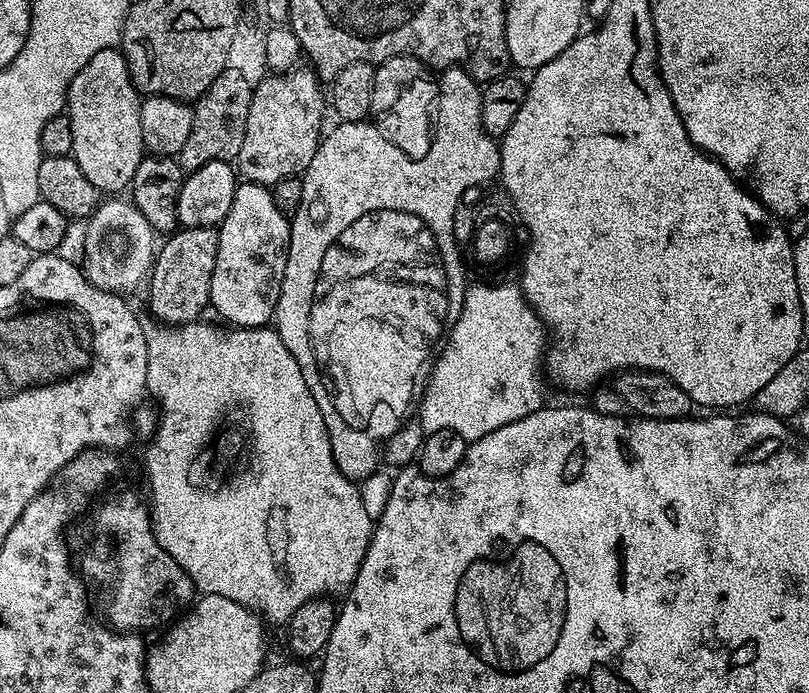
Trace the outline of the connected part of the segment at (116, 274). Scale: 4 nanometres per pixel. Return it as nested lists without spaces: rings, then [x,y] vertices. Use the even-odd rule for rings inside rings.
[[[108,198],[105,204],[104,201],[97,203],[96,211],[87,217],[82,271],[89,282],[102,290],[129,294],[139,284],[141,287],[151,273],[152,261],[158,251],[158,236],[131,199],[118,199],[122,198]]]

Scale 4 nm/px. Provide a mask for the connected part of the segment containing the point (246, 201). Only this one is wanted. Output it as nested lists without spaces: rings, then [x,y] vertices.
[[[240,182],[230,214],[218,225],[218,258],[210,278],[211,300],[274,300],[278,302],[290,246],[289,217],[274,206],[271,187]]]

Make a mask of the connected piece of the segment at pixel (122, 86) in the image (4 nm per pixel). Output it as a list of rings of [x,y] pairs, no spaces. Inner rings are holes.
[[[119,47],[98,50],[78,74],[74,74],[74,82],[68,87],[68,103],[66,115],[71,130],[71,155],[78,162],[82,174],[90,179],[91,184],[104,194],[118,194],[131,185],[133,176],[141,160],[145,157],[146,149],[142,138],[142,118],[140,117],[141,93],[136,91],[130,78],[130,70],[123,52]]]

